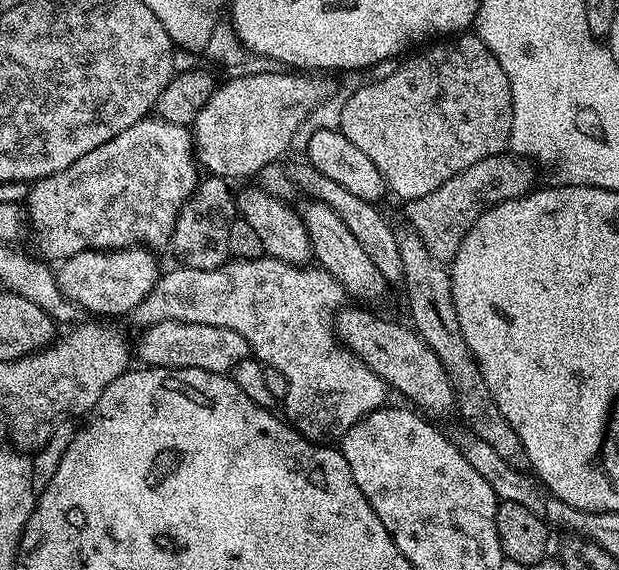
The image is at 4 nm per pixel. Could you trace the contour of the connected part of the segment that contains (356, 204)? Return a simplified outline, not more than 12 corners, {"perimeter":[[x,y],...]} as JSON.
{"perimeter":[[310,164],[307,196],[329,204],[357,236],[377,272],[402,283],[392,223],[376,203],[333,184]]}

